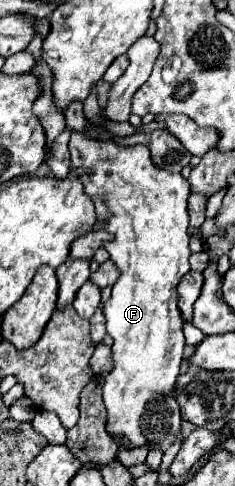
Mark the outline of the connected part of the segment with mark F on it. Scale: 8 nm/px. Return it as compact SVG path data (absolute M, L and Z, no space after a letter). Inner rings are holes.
M102 115L102 123L92 123L92 121L86 121L86 127L82 131L72 131L70 135L70 143L68 143L68 149L70 149L70 169L90 169L90 173L82 173L80 175L80 181L86 189L86 195L90 195L90 199L94 201L96 205L96 213L98 213L98 221L104 223L102 229L106 233L110 233L114 239L112 241L106 241L104 249L110 253L110 259L116 263L118 267L118 281L114 283L112 287L112 297L102 305L102 313L106 317L106 331L108 335L114 339L112 343L112 361L114 361L114 367L112 371L106 375L104 379L104 387L102 387L102 399L104 399L104 407L106 407L106 429L110 435L114 435L116 439L120 439L124 445L128 447L152 447L152 449L160 449L160 451L168 451L174 443L176 443L176 435L180 433L180 423L182 423L182 413L180 413L180 403L176 401L176 381L180 377L180 367L182 367L182 361L184 361L184 333L182 333L182 313L180 313L180 307L178 307L178 283L182 279L184 273L190 271L190 265L188 265L188 257L190 257L190 249L188 249L188 197L190 197L190 183L188 179L184 179L180 173L168 173L160 167L156 167L152 163L152 157L148 153L148 147L146 145L132 145L132 147L126 147L126 145L120 145L116 139L100 139L100 137L92 137L92 133L108 133L106 129L106 123L108 119Z

